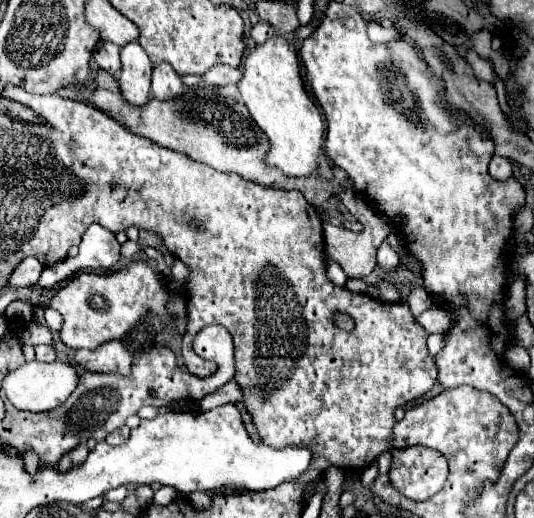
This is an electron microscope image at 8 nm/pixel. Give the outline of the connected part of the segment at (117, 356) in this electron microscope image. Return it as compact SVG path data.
M108 340L106 344L100 344L96 350L76 350L72 362L92 372L130 374L132 358L124 348L122 340Z

